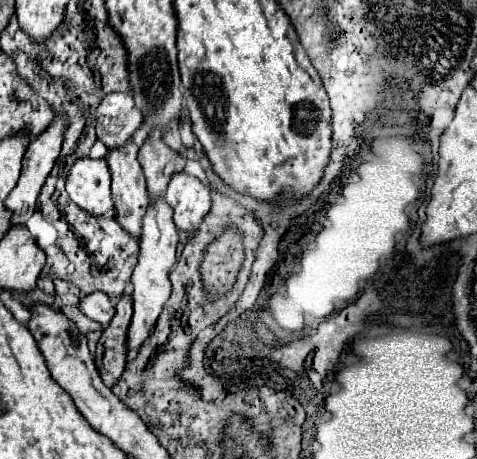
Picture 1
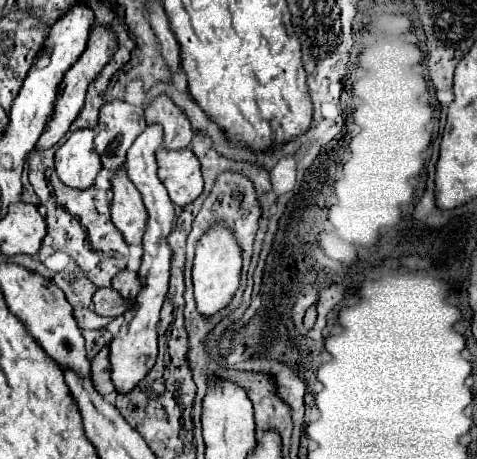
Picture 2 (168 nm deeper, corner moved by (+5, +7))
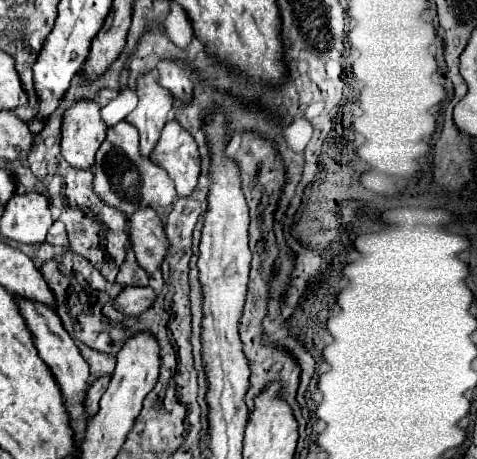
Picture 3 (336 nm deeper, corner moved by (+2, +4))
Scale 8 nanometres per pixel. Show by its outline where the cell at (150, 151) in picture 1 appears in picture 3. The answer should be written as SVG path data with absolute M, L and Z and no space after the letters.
M161 61L157 65L159 71L159 85L171 93L175 101L187 103L193 97L193 81L191 71L185 65L173 61Z

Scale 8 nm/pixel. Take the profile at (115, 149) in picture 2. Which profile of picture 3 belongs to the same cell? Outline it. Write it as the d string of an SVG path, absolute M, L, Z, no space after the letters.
M119 121L107 129L107 137L95 157L93 187L107 205L117 207L125 215L131 215L143 205L165 207L175 199L175 187L171 185L167 173L139 155L139 135L129 121Z

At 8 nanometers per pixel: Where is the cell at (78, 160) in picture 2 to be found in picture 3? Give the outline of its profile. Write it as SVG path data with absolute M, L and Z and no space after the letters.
M93 101L75 103L63 119L61 155L75 169L91 169L95 153L103 143L107 125L99 115L99 105Z

